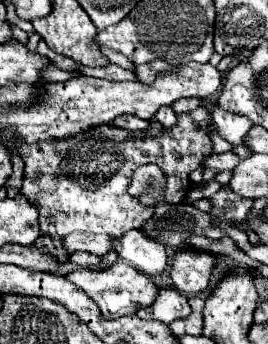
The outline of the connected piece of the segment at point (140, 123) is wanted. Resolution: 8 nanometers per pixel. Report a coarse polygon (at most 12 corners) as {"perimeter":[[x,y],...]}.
{"perimeter":[[120,115],[112,121],[128,131],[144,131],[150,123],[136,115]]}

